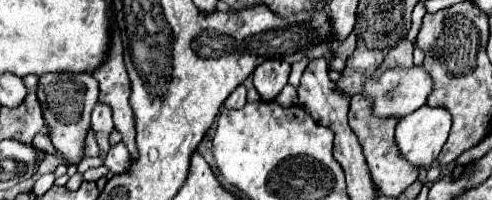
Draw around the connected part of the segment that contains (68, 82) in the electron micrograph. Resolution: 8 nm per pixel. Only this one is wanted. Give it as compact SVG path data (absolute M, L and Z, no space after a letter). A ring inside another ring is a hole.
M45 74L37 86L37 98L43 106L43 116L51 128L53 146L67 158L69 164L77 164L83 158L85 134L89 128L89 116L97 104L97 80L91 74L65 76L65 74Z

